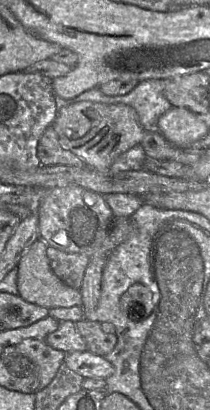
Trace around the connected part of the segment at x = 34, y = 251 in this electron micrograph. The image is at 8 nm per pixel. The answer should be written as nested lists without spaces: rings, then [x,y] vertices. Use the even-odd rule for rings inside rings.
[[[37,239],[21,257],[17,265],[18,295],[48,309],[82,305],[80,289],[66,285],[52,271],[47,247],[44,240]]]

